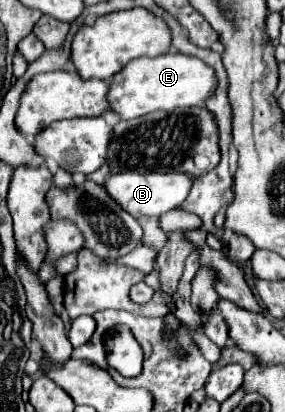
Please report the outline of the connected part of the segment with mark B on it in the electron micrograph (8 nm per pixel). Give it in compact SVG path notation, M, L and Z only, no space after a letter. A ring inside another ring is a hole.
M115 173L104 181L104 187L108 195L132 217L142 215L158 217L184 201L188 189L192 187L192 181L184 173Z

